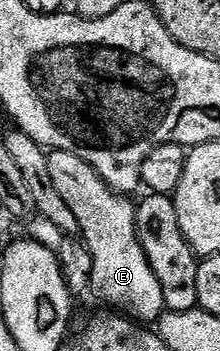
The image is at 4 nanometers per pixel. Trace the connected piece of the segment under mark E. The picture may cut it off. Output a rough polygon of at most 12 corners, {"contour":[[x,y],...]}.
{"contour":[[46,155],[92,258],[89,289],[154,324],[160,282],[136,240],[135,203],[80,156]]}

